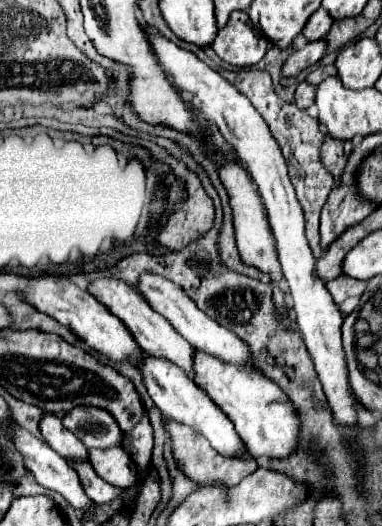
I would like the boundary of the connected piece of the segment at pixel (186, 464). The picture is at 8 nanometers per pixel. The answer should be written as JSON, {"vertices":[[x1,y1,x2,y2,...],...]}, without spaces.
{"vertices":[[167,419,167,431,171,435,171,445,173,445,173,455,175,459,179,461,181,469,193,479,197,481,199,485,215,485,217,481,219,483,225,483,225,485,237,485,247,473,255,471,257,469,257,463,255,461,245,461,245,457,237,457,237,459,231,459,231,457,223,457,219,455,207,439,199,437,199,433,195,433,193,429,185,427,185,425,179,425,171,419]]}

